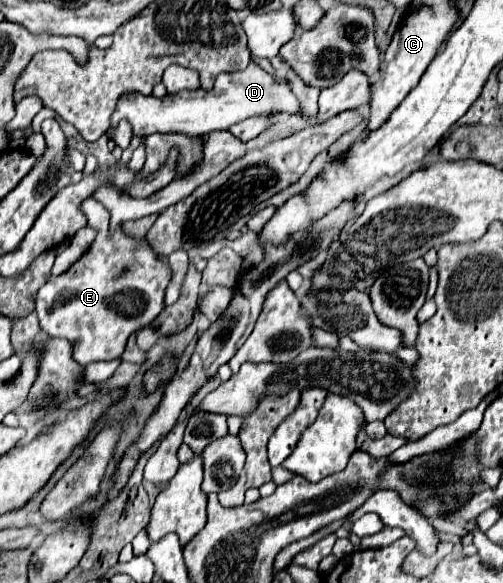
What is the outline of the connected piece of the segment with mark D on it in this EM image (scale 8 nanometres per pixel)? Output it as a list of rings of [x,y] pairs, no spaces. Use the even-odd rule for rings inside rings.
[[[255,61],[247,65],[245,71],[221,73],[211,91],[181,91],[177,95],[165,95],[157,99],[153,95],[129,93],[119,97],[117,109],[111,115],[111,127],[117,127],[121,121],[129,121],[133,135],[149,133],[183,133],[183,135],[207,135],[215,129],[229,129],[233,123],[247,119],[251,115],[269,115],[275,111],[299,113],[299,103],[293,97],[285,81],[277,81],[263,71]]]

